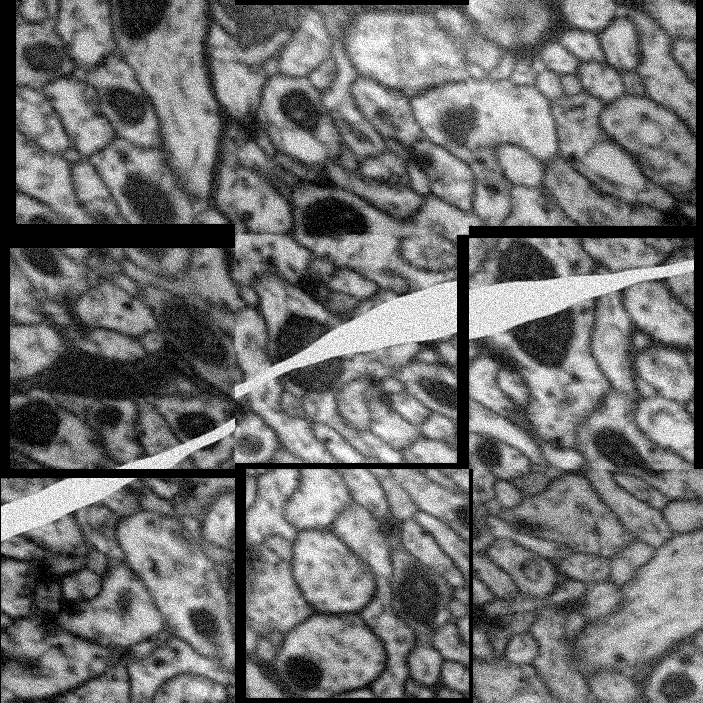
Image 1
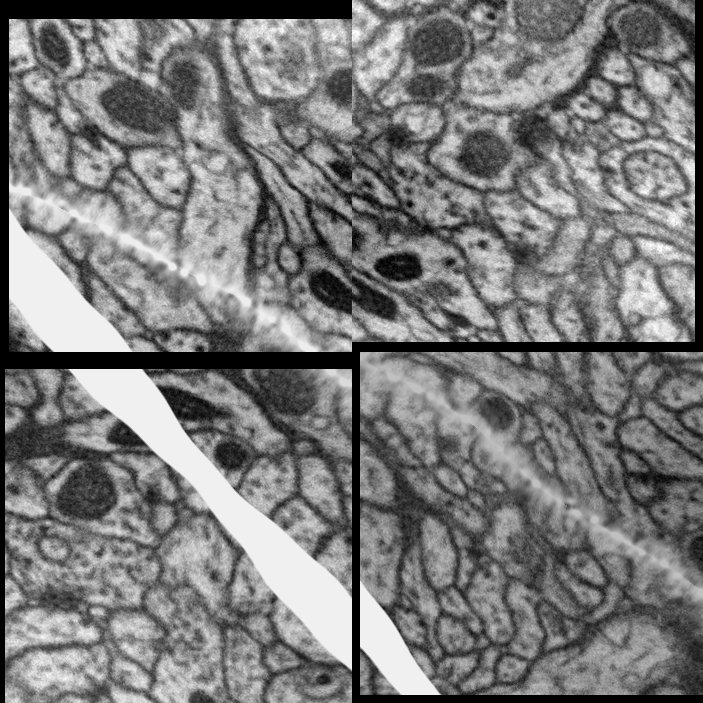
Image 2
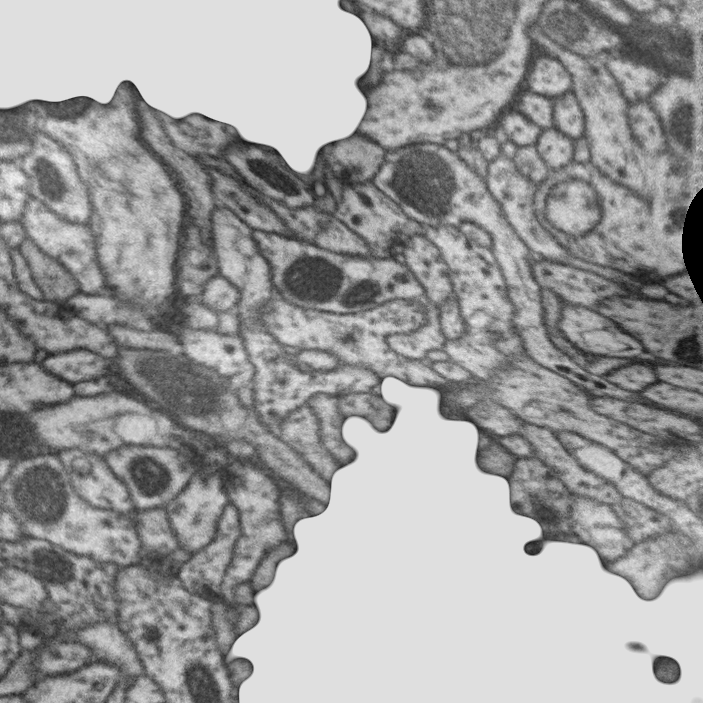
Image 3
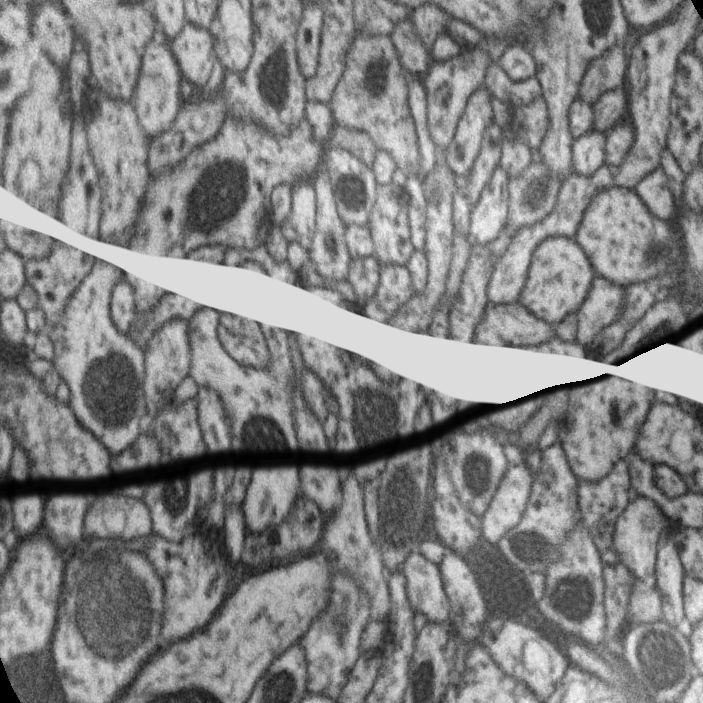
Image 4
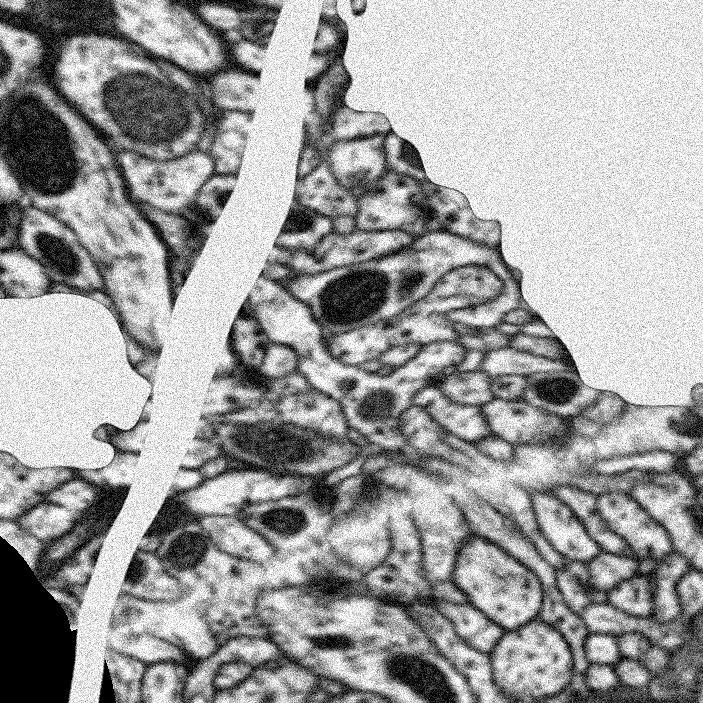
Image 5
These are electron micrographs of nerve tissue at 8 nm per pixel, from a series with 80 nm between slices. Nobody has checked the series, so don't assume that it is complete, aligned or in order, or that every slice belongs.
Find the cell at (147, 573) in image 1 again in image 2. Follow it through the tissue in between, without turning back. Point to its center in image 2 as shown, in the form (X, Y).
(189, 679)

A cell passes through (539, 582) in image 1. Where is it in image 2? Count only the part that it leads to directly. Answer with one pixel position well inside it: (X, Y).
(528, 640)

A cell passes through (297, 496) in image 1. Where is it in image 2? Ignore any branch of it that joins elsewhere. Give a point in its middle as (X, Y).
(318, 484)

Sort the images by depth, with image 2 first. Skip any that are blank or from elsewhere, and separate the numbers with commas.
2, 3, 5, 4, 1

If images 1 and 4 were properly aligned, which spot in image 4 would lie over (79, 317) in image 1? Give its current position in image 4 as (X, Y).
(452, 619)

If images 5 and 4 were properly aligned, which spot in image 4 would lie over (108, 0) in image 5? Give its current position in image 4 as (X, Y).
(16, 667)

